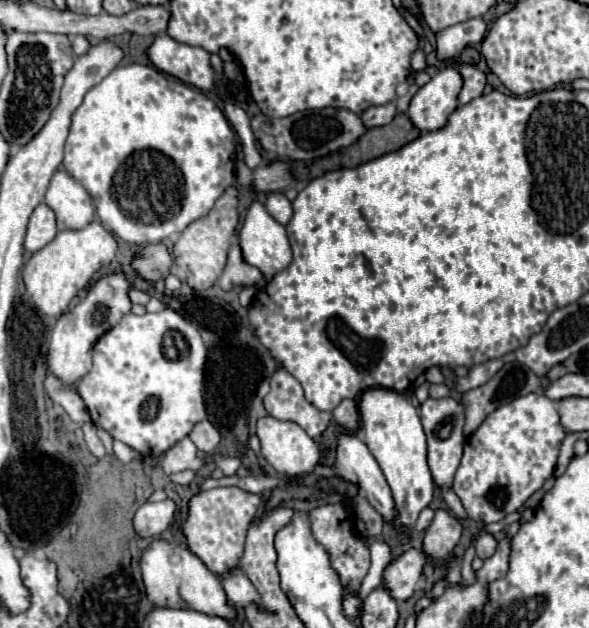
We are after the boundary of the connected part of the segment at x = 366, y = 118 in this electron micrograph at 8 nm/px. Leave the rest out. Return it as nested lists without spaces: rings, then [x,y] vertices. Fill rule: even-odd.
[[[385,103],[381,107],[369,107],[365,113],[361,113],[361,119],[367,127],[379,127],[391,123],[395,113],[397,113],[395,103]]]

